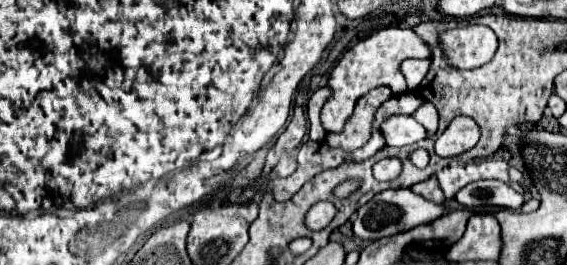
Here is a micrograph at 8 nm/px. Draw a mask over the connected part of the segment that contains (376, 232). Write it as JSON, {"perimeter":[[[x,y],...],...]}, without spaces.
{"perimeter":[[[391,189],[391,191],[377,193],[371,201],[367,201],[357,211],[355,223],[353,223],[353,233],[361,239],[383,239],[383,237],[397,235],[401,231],[409,231],[411,227],[431,223],[433,219],[441,217],[443,213],[445,213],[443,205],[435,205],[435,203],[411,193],[409,189]]]}

